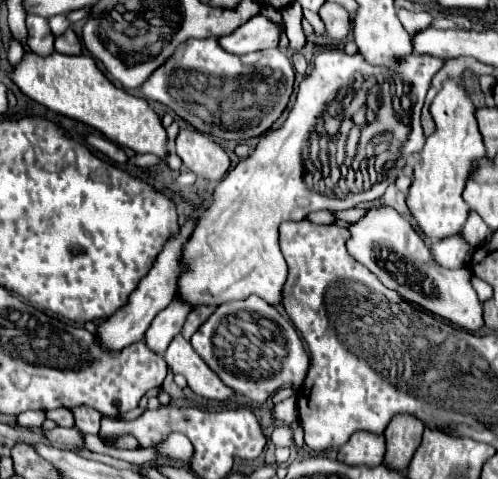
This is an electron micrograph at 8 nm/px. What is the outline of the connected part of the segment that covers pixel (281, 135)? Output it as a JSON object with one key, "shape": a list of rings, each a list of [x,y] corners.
{"shape":[[[323,49],[315,57],[315,65],[309,75],[301,81],[297,99],[293,109],[289,111],[287,121],[275,129],[267,131],[261,139],[253,155],[239,161],[233,171],[227,173],[223,181],[215,187],[213,203],[199,219],[189,243],[185,245],[185,265],[187,273],[179,279],[179,295],[185,295],[193,307],[199,305],[221,305],[233,299],[245,299],[249,295],[257,295],[265,299],[269,305],[283,303],[283,285],[287,281],[287,263],[279,249],[279,225],[283,221],[303,221],[311,211],[319,211],[329,207],[337,195],[329,195],[329,191],[317,191],[317,183],[305,183],[305,143],[309,143],[315,133],[317,123],[327,111],[329,103],[337,99],[337,91],[349,83],[353,83],[355,73],[373,73],[373,67],[365,63],[360,52],[347,55],[343,50]]]}

